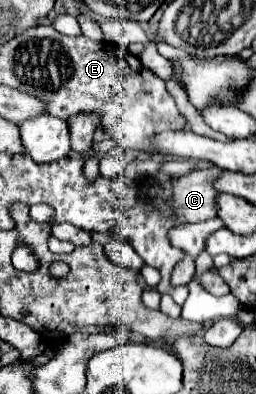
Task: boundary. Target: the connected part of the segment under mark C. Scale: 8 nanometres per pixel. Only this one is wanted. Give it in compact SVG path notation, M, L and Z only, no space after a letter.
M220 167L200 169L174 179L174 219L180 223L198 223L216 217L218 191L214 189L214 177L222 173Z

